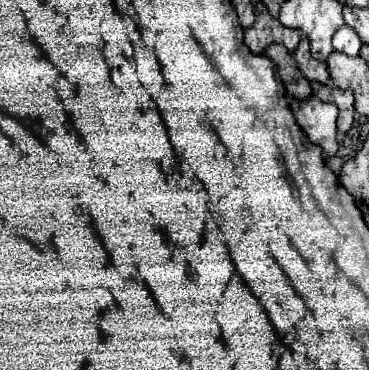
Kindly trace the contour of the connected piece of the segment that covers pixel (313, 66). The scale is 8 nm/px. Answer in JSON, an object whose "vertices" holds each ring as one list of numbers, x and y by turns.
{"vertices":[[302,37,298,49,294,51,294,59,298,63,298,69,302,71,302,75,308,81,318,81,318,83,330,83,330,73,328,73,328,65,322,61,316,61,310,55,310,45,308,45,308,37]]}

